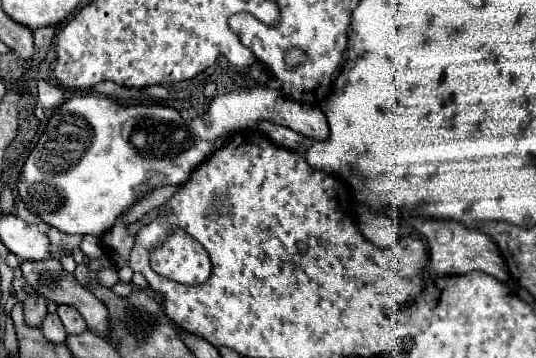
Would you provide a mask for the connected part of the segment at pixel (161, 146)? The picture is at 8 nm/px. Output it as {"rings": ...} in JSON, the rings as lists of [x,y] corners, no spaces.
{"rings":[[[266,85],[226,91],[210,101],[208,111],[202,117],[194,119],[184,119],[176,109],[164,105],[126,107],[118,105],[114,99],[108,97],[80,95],[62,103],[54,111],[54,117],[50,117],[42,137],[38,139],[36,147],[30,151],[22,167],[18,179],[20,197],[26,203],[26,209],[38,215],[44,223],[64,233],[94,233],[100,237],[144,193],[164,185],[182,185],[190,177],[190,173],[206,159],[206,155],[212,153],[212,147],[222,135],[228,135],[236,129],[254,129],[260,121],[274,121],[312,139],[328,137],[328,123],[318,107],[294,101],[286,97],[280,89],[270,89]]]}

